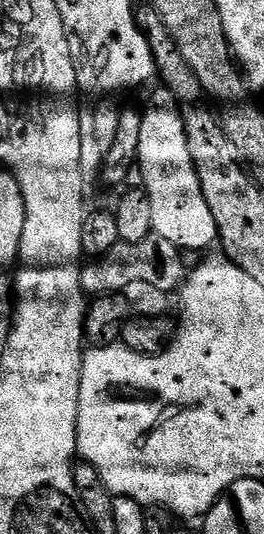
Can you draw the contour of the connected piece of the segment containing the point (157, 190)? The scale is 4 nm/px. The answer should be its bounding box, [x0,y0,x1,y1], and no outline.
[139,88,218,252]

